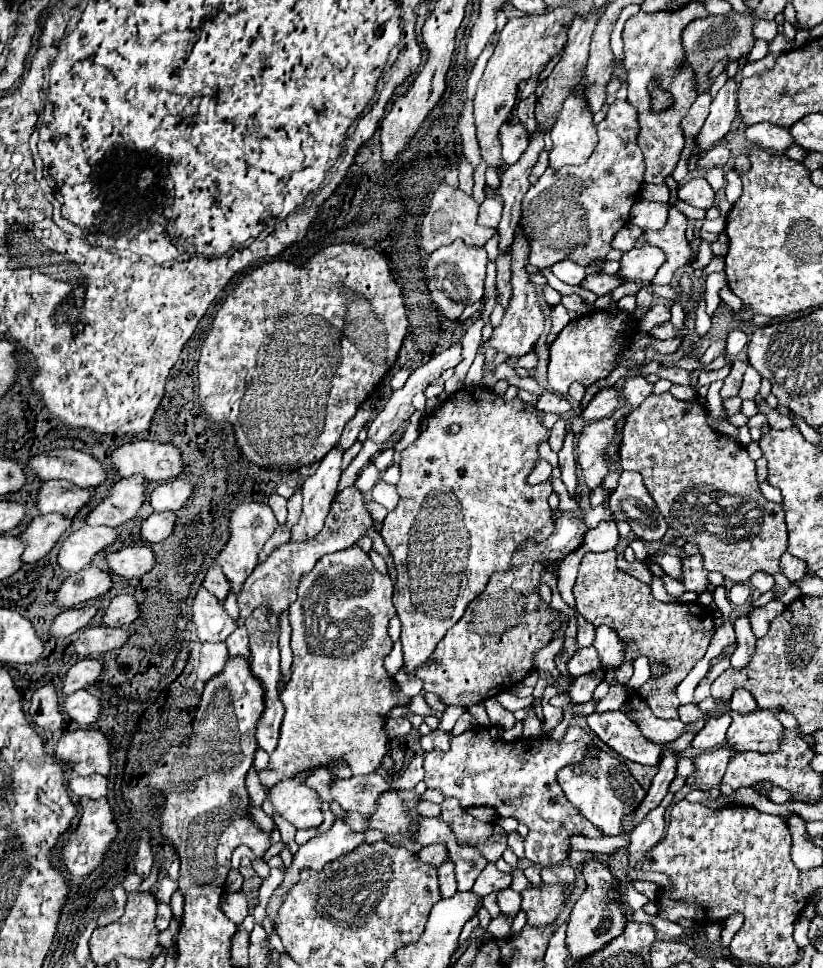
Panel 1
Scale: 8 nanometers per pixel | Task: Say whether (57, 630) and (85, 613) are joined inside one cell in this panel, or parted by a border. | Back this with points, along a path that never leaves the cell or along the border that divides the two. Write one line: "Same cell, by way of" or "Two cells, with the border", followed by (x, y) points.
Same cell, by way of (73, 624)

